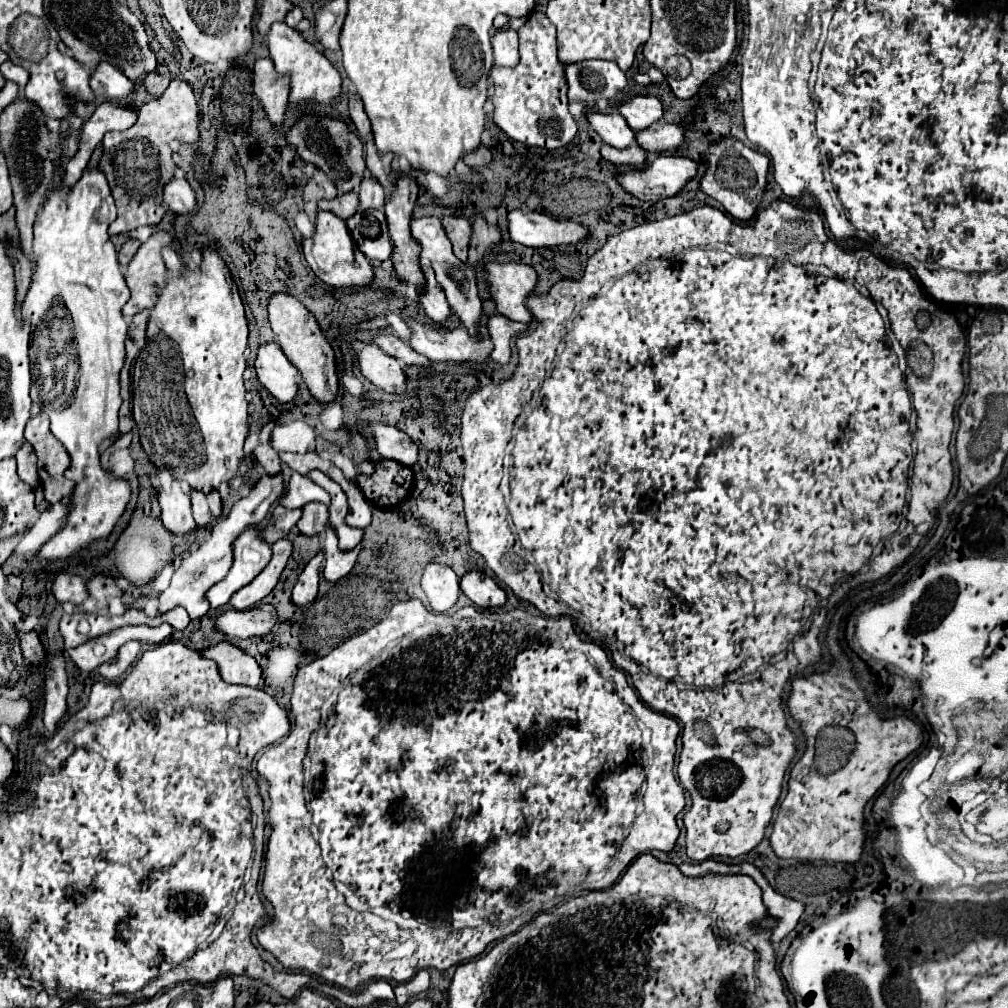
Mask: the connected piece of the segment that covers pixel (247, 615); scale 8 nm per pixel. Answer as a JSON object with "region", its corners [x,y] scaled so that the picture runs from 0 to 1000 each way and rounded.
{"region":[[[256,599],[246,605],[226,605],[212,617],[212,625],[232,633],[252,633],[270,627],[274,605],[268,599]]]}

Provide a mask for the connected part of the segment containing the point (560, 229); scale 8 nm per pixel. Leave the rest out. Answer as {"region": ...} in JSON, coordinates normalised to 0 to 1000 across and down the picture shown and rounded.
{"region":[[[504,210],[504,232],[506,238],[526,246],[552,244],[552,242],[573,242],[579,238],[583,228],[577,222],[563,218],[550,218],[540,210]]]}

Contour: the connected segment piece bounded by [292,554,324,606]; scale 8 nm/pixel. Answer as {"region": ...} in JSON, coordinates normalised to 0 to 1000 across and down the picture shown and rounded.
{"region":[[[315,550],[300,565],[300,569],[298,569],[298,573],[296,573],[296,577],[294,577],[292,585],[290,585],[290,595],[292,595],[294,601],[302,601],[302,599],[306,599],[306,597],[310,597],[313,593],[319,556],[321,556],[321,550]]]}

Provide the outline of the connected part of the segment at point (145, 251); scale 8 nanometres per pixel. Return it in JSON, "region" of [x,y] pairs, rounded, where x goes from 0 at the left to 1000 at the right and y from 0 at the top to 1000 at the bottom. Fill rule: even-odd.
{"region":[[[155,230],[137,246],[133,256],[129,258],[127,268],[123,272],[131,292],[121,306],[121,312],[125,315],[155,302],[155,292],[161,288],[165,274],[165,264],[159,248],[169,242],[171,234],[167,230]]]}

